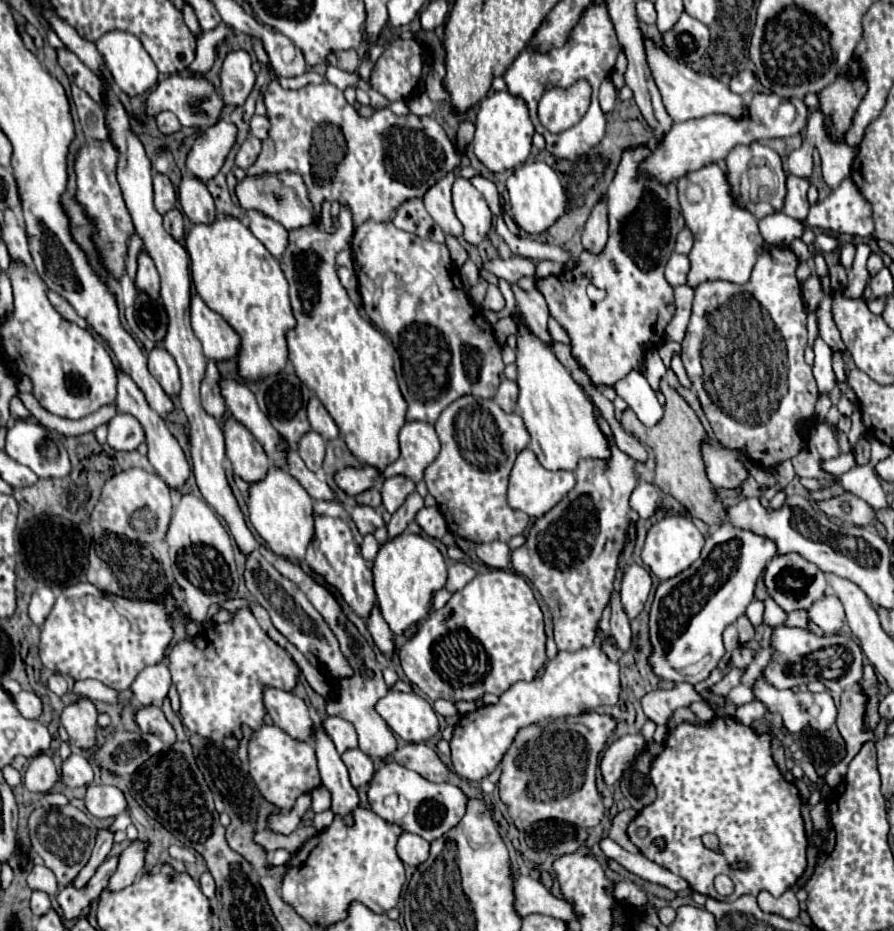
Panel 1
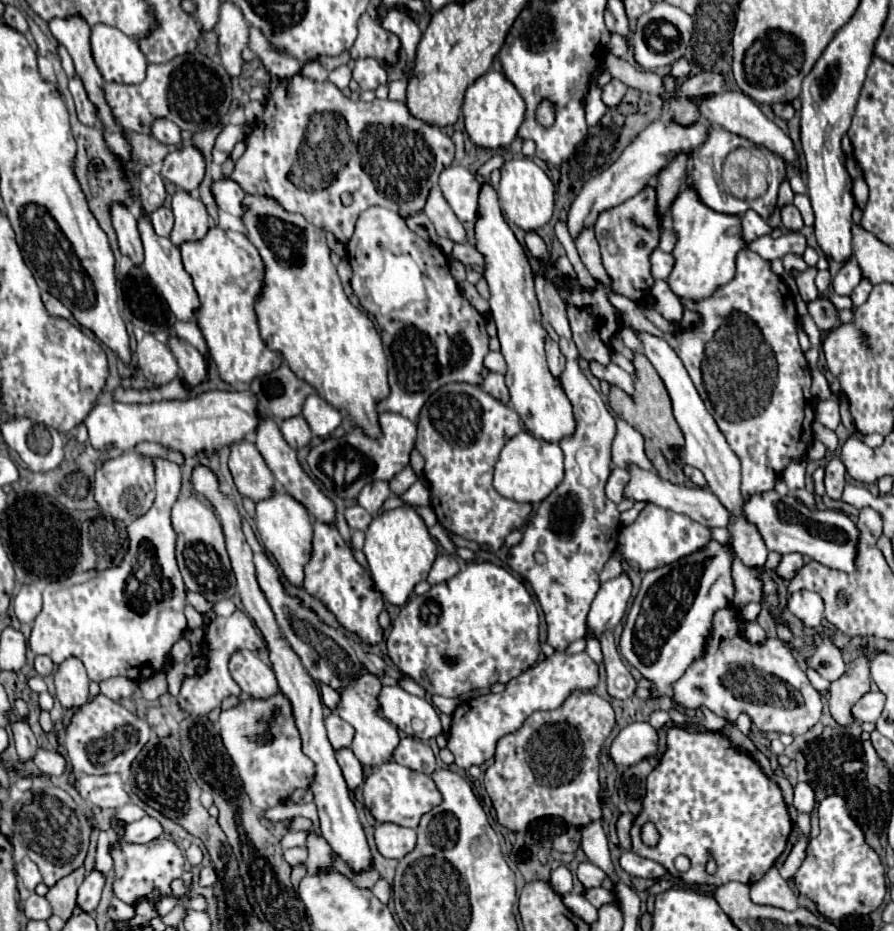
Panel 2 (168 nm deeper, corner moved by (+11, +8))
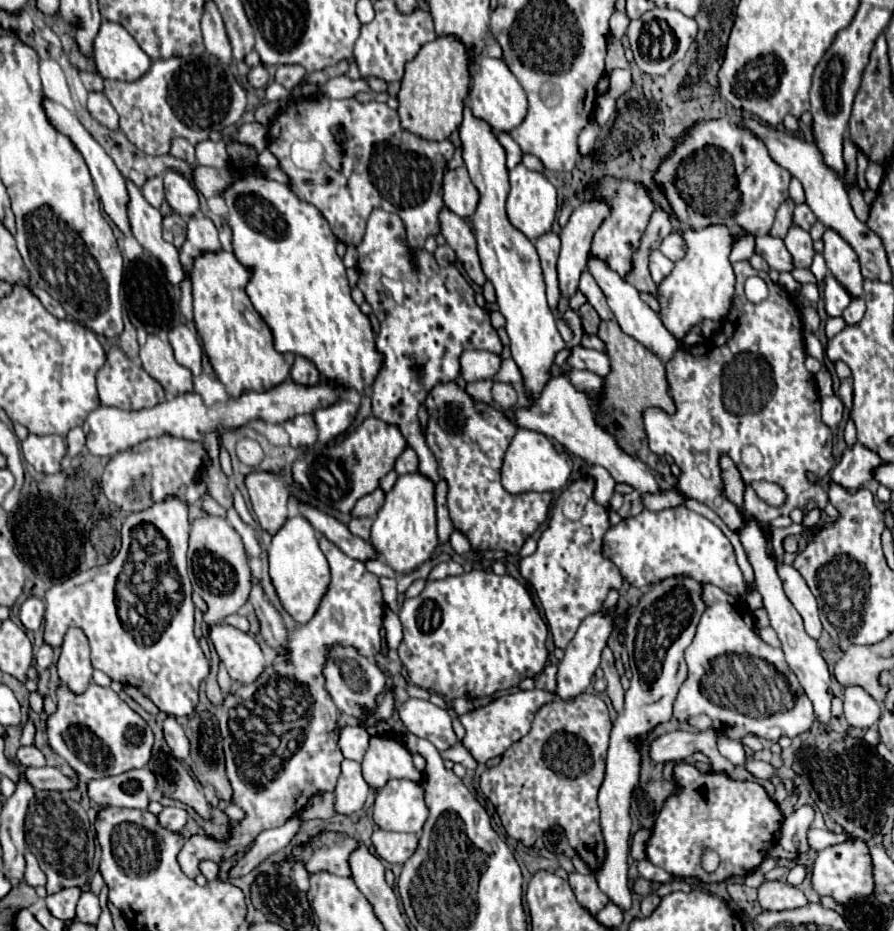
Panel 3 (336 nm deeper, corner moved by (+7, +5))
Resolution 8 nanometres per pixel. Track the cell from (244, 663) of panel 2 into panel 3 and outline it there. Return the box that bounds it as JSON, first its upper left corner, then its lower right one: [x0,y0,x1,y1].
[211,625,267,685]

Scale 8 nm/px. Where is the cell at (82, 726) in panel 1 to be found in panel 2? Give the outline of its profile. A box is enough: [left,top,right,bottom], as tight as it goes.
[55,658,89,708]

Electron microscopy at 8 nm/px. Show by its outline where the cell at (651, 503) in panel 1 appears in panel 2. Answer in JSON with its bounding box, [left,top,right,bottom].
[605,466,629,504]

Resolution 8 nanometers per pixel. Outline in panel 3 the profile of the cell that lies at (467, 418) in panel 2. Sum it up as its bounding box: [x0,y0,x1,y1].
[425,381,553,555]

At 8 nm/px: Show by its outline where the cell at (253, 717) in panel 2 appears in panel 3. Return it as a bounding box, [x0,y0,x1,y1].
[179,537,385,879]

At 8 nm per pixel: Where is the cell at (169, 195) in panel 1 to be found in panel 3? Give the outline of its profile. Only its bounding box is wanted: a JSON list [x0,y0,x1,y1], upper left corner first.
[143,177,165,209]

